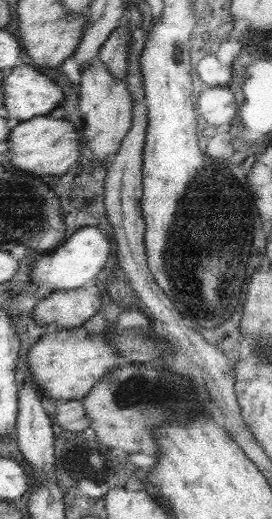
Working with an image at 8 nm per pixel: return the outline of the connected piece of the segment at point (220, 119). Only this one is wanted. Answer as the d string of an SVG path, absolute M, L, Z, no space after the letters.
M207 88L197 96L194 103L195 112L209 126L227 124L237 112L233 98L234 96L229 90Z

